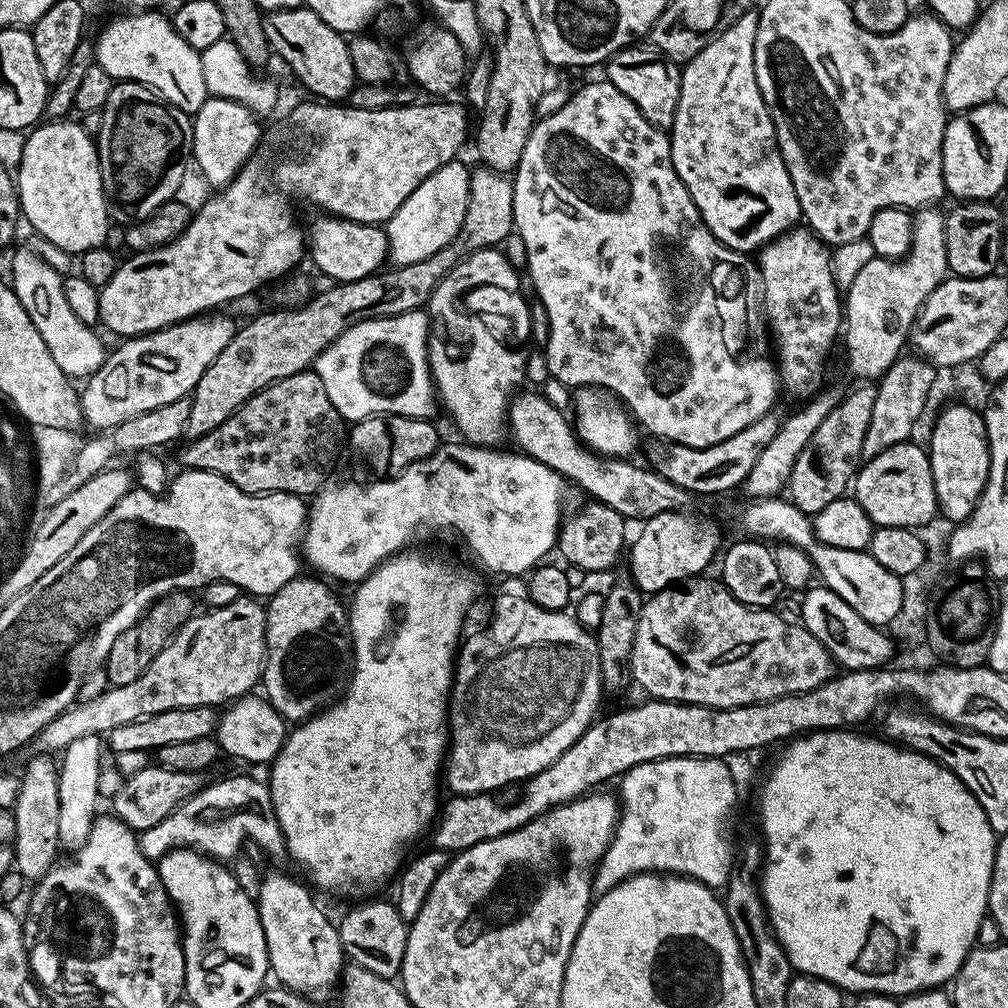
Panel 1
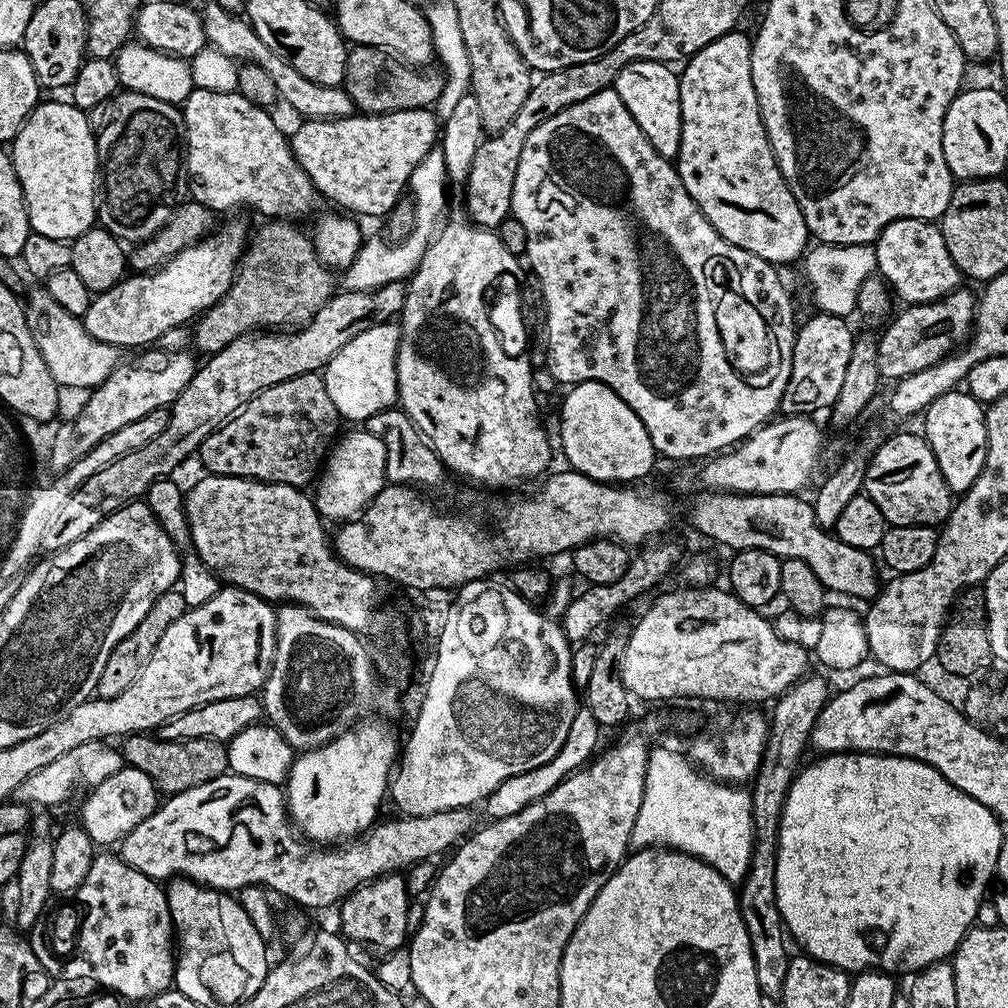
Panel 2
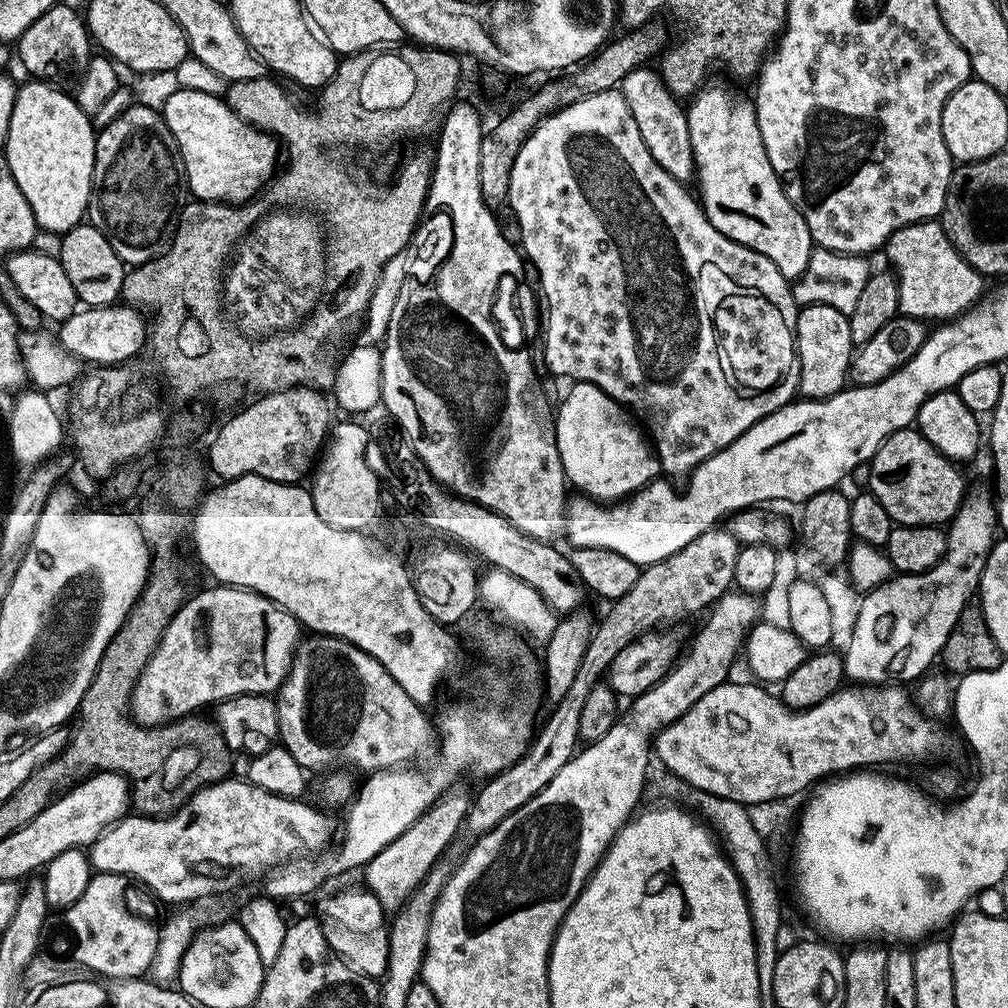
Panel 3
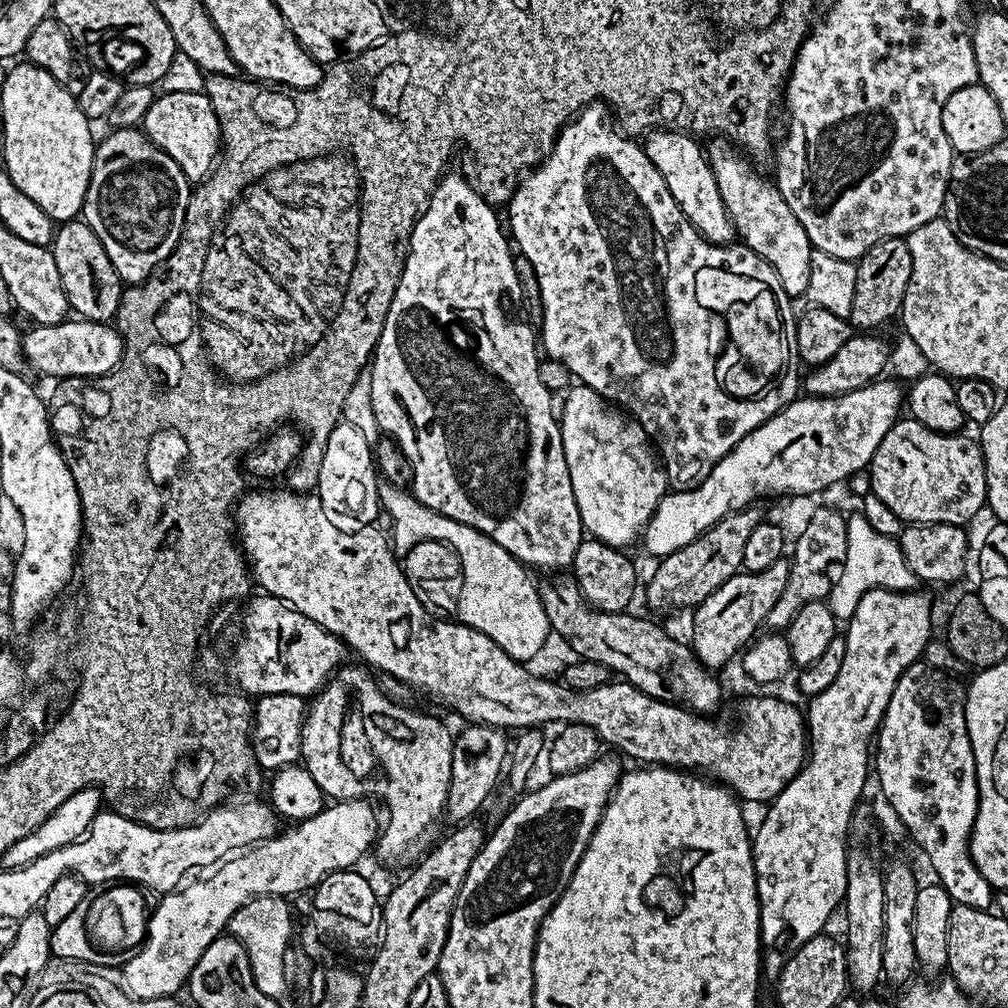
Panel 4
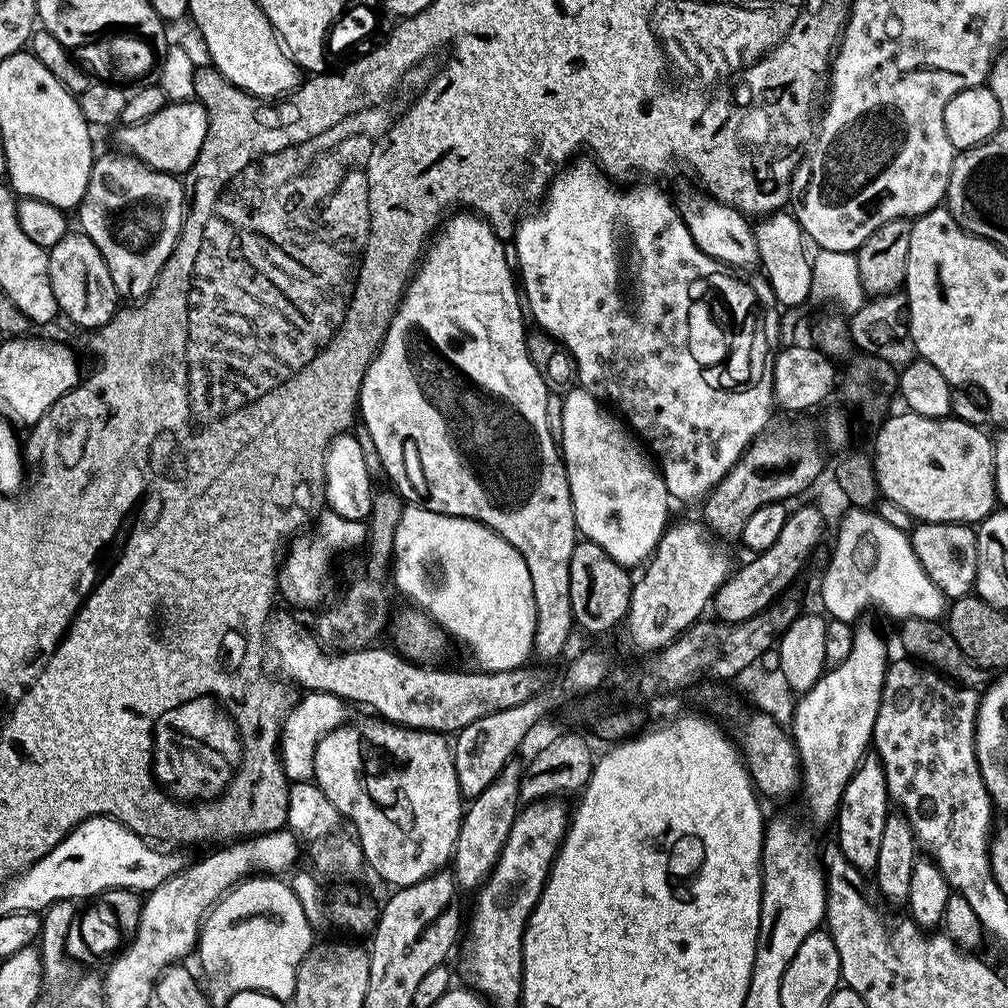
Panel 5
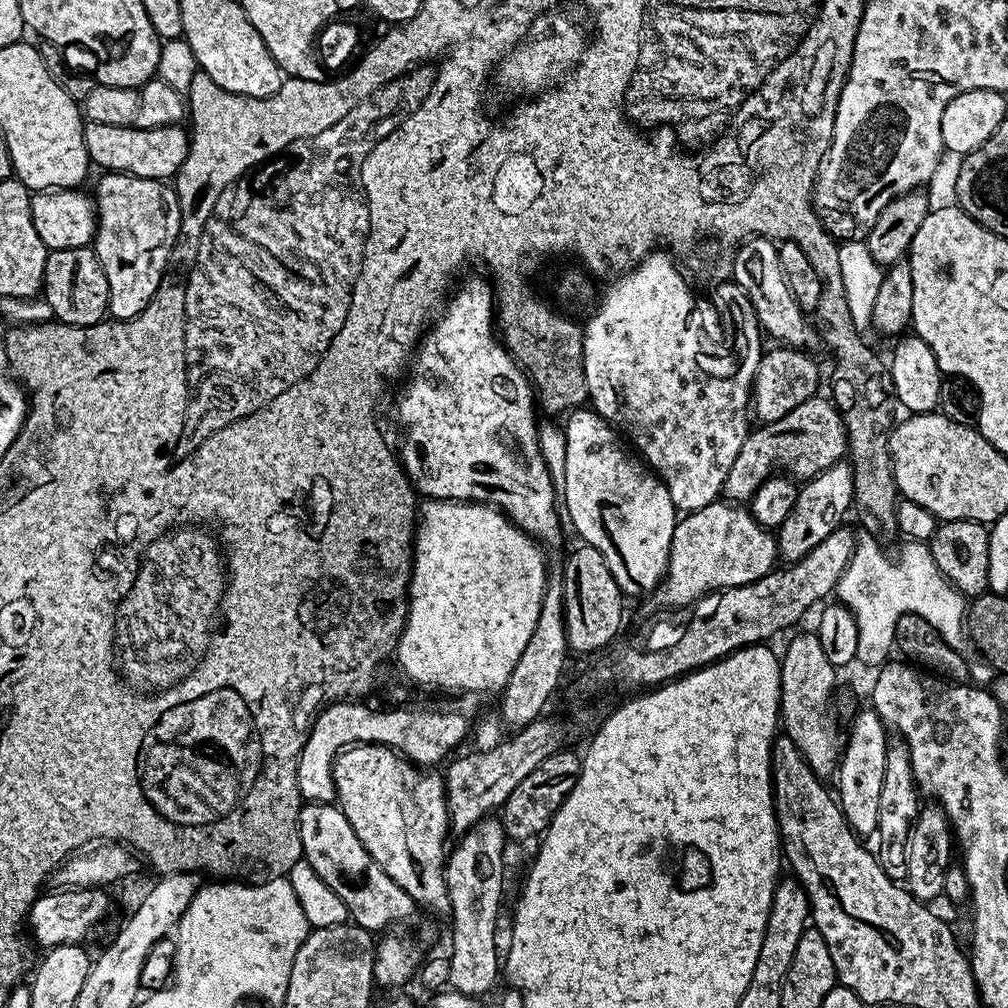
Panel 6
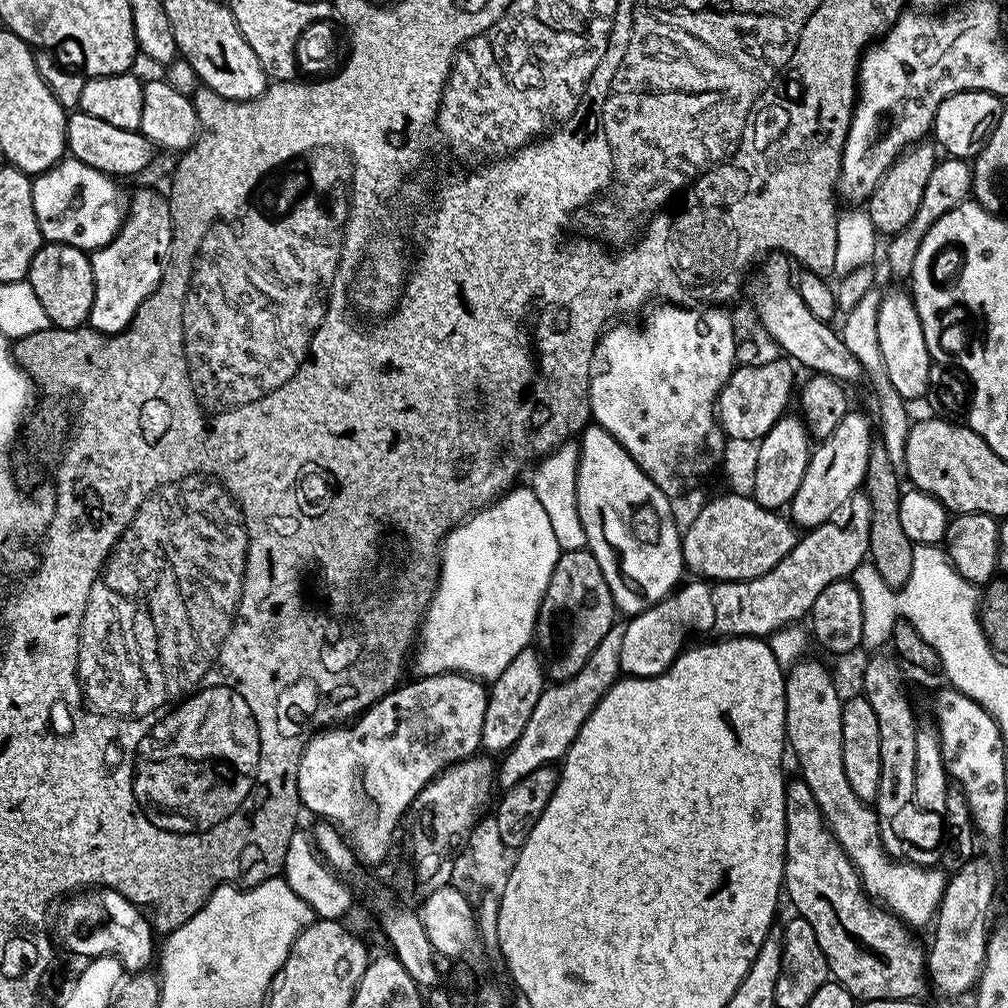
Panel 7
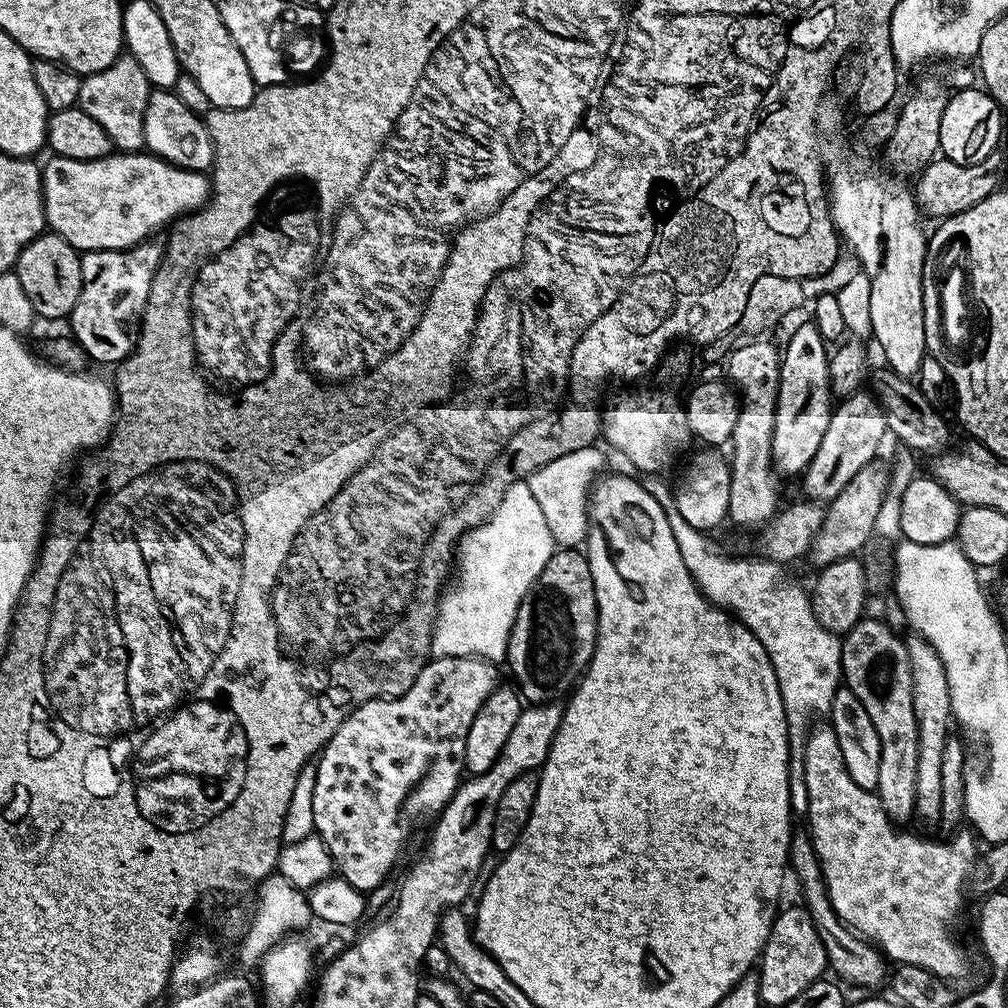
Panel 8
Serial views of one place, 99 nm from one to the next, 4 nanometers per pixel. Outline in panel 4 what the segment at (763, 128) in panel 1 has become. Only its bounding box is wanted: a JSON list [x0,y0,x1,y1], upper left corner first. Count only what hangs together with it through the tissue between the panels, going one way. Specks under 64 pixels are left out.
[706,138,814,298]

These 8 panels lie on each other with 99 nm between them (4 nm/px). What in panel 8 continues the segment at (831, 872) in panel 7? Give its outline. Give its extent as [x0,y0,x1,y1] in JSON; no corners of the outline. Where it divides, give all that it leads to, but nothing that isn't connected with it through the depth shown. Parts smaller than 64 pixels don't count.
[788,835,890,988]

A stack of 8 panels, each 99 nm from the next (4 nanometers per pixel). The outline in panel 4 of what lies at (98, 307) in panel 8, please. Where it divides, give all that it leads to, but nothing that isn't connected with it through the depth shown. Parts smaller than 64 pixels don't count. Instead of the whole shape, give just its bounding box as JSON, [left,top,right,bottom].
[82,127,193,286]

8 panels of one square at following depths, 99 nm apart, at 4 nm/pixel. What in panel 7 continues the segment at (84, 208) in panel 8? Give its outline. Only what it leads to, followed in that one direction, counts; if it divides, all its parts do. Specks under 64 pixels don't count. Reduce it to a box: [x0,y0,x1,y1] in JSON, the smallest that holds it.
[32,158,126,248]

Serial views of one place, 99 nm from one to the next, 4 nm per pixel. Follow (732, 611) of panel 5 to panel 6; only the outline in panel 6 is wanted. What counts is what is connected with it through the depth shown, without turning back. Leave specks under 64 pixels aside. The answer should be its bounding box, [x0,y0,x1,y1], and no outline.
[775,463,852,562]

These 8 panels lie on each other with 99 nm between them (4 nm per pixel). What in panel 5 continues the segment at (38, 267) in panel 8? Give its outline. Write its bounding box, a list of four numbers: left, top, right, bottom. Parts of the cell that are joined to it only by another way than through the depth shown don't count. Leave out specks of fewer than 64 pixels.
[47,230,118,330]

